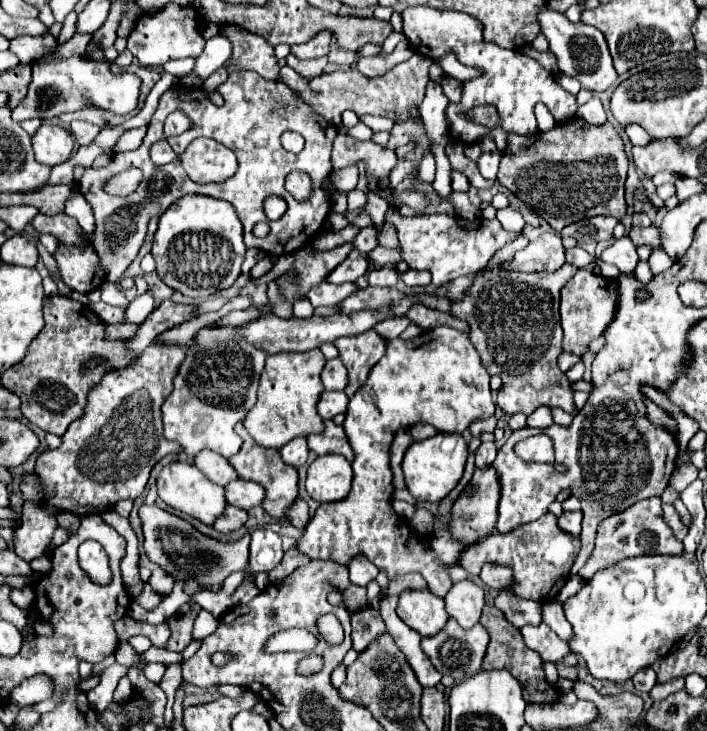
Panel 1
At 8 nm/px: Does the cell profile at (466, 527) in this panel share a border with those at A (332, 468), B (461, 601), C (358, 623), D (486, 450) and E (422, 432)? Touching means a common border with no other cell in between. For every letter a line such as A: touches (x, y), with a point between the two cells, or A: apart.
A: apart
B: apart
C: apart
D: touches (483, 468)
E: apart

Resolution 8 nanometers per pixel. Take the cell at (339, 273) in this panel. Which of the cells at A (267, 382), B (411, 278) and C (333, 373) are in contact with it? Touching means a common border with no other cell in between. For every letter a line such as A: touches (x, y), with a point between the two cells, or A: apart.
A: apart
B: apart
C: apart

